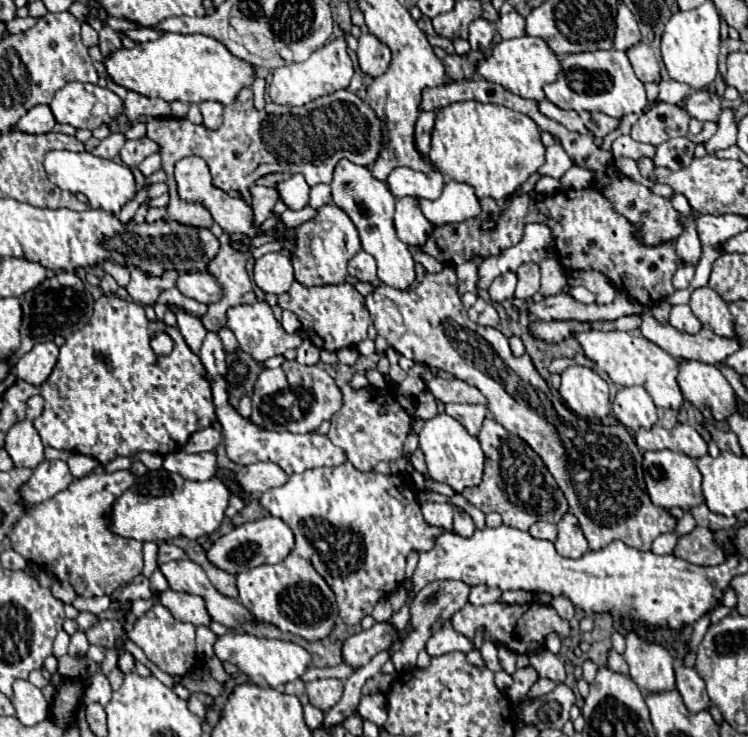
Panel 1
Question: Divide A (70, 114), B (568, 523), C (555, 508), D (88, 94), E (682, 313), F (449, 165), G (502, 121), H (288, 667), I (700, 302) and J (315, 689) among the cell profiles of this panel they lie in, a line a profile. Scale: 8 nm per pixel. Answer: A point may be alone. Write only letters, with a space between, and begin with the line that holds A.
A D
B
C
E
F G
H
I
J

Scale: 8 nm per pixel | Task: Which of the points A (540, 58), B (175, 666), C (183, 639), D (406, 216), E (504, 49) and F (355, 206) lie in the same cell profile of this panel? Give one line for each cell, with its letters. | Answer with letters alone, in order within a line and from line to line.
A E
B C
D
F

